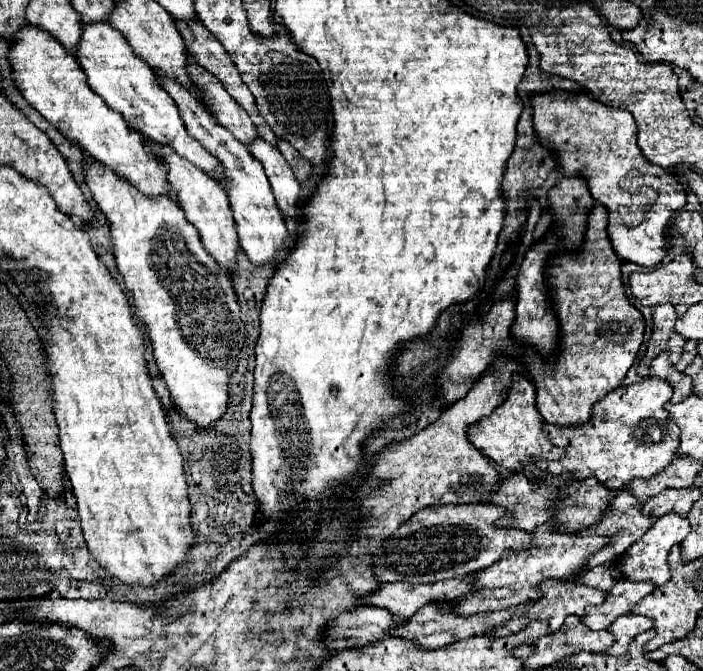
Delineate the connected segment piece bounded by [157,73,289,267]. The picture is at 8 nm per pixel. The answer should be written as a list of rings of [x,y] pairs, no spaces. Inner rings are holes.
[[[157,73],[157,77],[159,77],[161,87],[175,99],[189,135],[195,137],[203,147],[207,147],[207,151],[211,151],[211,155],[215,155],[221,161],[221,165],[225,167],[225,175],[227,175],[229,183],[223,187],[229,195],[229,203],[231,203],[233,217],[237,223],[239,245],[245,251],[245,255],[249,257],[249,261],[253,265],[261,267],[261,265],[267,265],[269,259],[279,259],[289,249],[287,247],[289,231],[287,231],[283,215],[279,213],[279,207],[275,205],[275,197],[271,193],[267,175],[263,173],[263,165],[259,161],[255,161],[255,157],[249,153],[249,149],[243,143],[239,143],[227,129],[223,129],[207,113],[207,109],[191,93],[187,93],[187,89],[183,89],[183,85],[163,77],[161,73]]]

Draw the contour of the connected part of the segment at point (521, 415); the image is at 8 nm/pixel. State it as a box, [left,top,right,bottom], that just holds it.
[469,375,565,483]

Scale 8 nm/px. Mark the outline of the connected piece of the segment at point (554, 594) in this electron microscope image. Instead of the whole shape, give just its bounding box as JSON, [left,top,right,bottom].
[495,579,607,635]

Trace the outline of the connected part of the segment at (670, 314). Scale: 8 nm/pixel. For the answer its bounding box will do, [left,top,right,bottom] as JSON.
[639,303,687,377]

